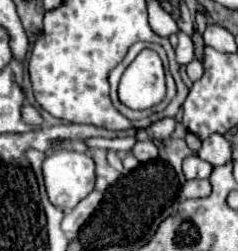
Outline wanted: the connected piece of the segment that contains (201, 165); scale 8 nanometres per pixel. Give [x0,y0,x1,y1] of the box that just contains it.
[184,155,212,179]

